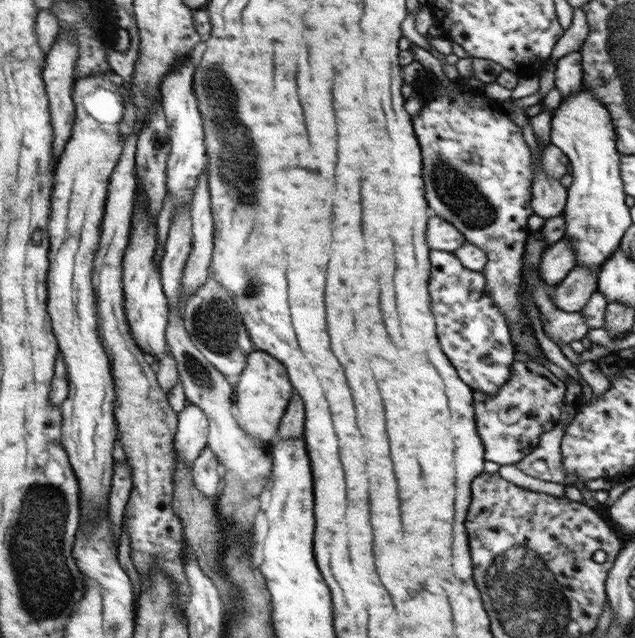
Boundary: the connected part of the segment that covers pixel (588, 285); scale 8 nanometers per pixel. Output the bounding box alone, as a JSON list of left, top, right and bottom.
[553,265,598,311]

